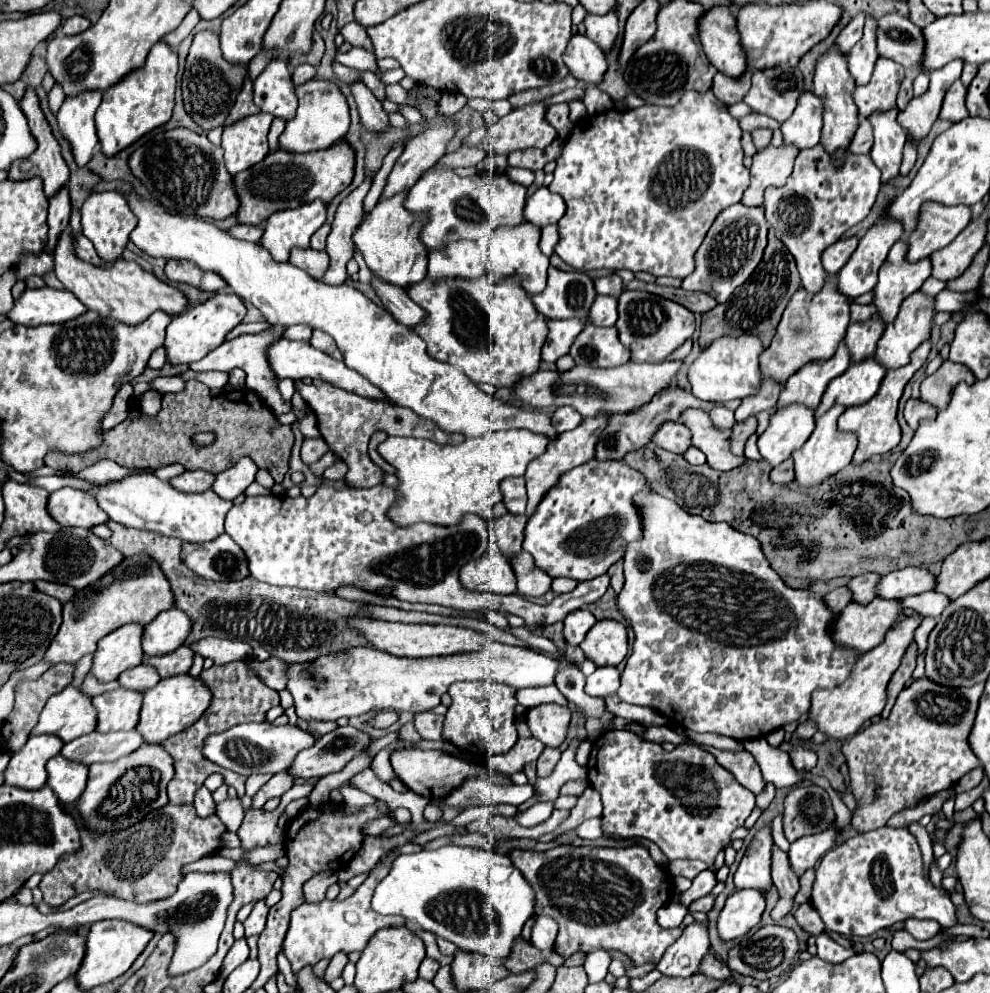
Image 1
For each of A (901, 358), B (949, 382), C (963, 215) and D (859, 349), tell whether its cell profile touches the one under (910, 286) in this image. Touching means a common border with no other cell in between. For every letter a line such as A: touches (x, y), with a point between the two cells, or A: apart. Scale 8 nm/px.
A: touches (900, 304)
B: apart
C: touches (907, 251)
D: touches (880, 318)

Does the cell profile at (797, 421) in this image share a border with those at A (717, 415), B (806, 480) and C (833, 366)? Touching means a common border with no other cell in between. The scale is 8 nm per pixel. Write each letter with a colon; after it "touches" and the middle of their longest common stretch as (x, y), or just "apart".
A: apart
B: touches (806, 440)
C: touches (795, 403)

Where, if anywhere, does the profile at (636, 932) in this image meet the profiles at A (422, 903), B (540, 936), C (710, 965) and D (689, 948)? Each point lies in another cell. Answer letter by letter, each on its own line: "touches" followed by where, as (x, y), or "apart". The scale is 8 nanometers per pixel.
A: touches (524, 879)
B: touches (555, 922)
C: apart
D: touches (669, 945)

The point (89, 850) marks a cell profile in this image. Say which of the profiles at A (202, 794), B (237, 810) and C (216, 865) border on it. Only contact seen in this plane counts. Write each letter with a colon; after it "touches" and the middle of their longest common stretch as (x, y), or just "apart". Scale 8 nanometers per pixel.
A: touches (199, 815)
B: touches (221, 821)
C: touches (191, 862)

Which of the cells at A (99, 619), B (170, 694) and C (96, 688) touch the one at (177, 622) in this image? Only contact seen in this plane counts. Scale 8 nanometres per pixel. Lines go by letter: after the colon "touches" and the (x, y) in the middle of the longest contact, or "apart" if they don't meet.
A: touches (157, 615)
B: apart
C: apart

